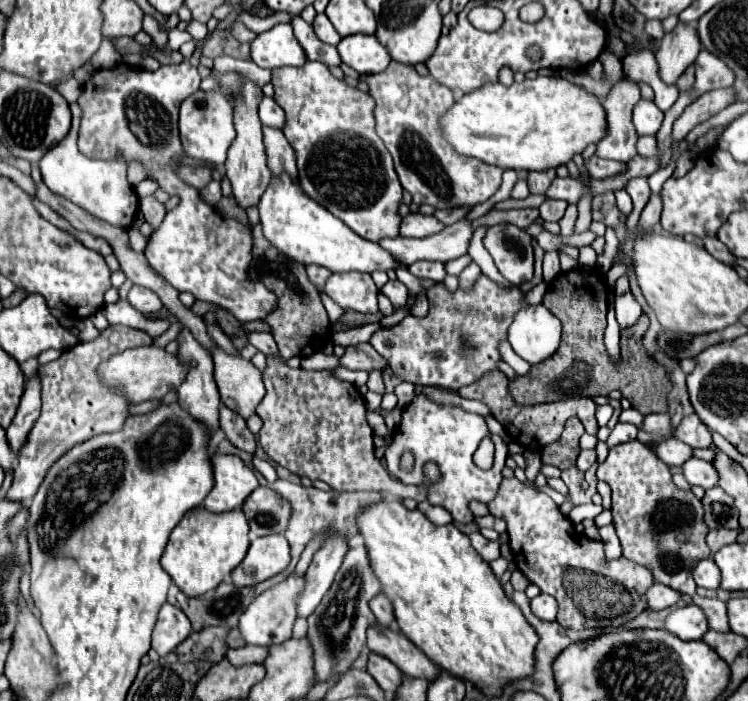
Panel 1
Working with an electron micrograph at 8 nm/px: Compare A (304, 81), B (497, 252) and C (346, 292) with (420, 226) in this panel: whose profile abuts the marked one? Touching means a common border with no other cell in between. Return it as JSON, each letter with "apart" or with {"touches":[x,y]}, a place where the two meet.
{"A":{"touches":[399,226]},"B":"apart","C":"apart"}

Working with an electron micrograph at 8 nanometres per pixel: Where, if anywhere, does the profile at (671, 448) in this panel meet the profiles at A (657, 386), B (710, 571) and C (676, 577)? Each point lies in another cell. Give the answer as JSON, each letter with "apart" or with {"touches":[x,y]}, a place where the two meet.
{"A":"apart","B":"apart","C":{"touches":[659,457]}}

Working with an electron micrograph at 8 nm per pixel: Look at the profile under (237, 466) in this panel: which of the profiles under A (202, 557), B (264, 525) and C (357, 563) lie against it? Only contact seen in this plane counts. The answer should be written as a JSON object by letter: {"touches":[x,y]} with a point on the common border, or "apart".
{"A":{"touches":[220,512]},"B":{"touches":[248,495]},"C":"apart"}

